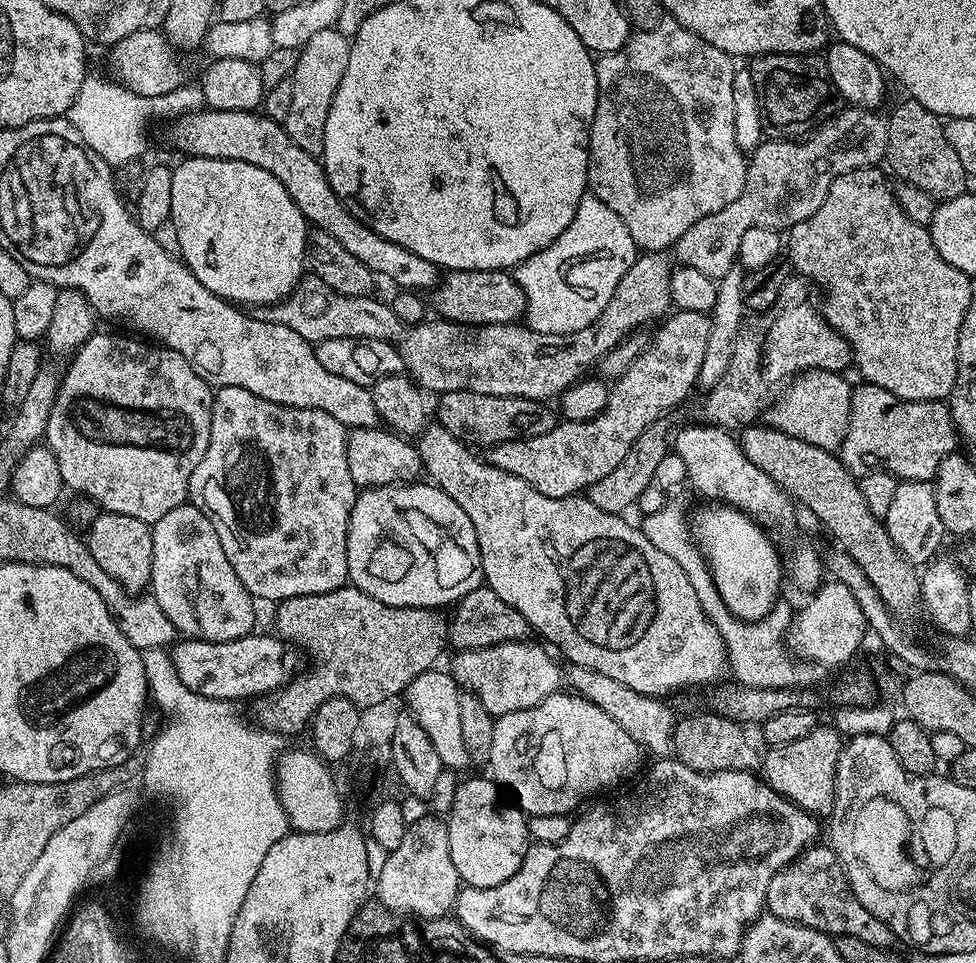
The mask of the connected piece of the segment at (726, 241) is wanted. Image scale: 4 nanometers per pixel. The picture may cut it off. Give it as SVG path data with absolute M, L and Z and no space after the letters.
M848 106L824 121L807 138L765 139L747 161L742 194L738 194L730 206L718 210L718 214L710 214L702 218L702 222L694 222L694 226L678 238L674 253L680 259L679 263L719 281L738 263L742 234L746 234L750 226L790 230L798 222L810 218L810 214L826 202L826 194L830 194L834 178L850 174L850 170L875 168L885 159L888 121L880 114L876 110Z

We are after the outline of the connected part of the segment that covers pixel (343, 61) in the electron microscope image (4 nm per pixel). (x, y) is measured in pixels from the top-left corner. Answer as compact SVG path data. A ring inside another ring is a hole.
M327 28L310 37L303 48L299 49L298 66L291 74L292 98L290 114L286 114L283 126L286 134L306 154L317 158L323 157L324 139L326 138L326 118L330 118L330 106L334 106L334 94L338 94L338 85L342 74L346 74L346 65L350 62L352 42L335 28Z

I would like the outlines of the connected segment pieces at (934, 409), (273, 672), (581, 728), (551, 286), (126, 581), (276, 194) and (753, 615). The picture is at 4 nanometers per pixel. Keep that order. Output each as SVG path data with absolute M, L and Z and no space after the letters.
M860 382L852 389L850 398L850 426L846 426L846 438L838 449L838 455L852 475L859 478L868 472L889 472L897 481L935 481L936 471L949 454L957 451L958 437L952 421L952 409L942 400L900 400L894 394Z
M251 632L241 639L228 640L226 643L181 639L170 650L175 672L188 690L212 700L237 702L242 698L252 700L275 692L287 684L297 671L296 660L292 657L293 649L275 634L257 634Z
M561 690L536 706L496 717L494 746L490 746L487 763L492 764L491 775L497 785L508 787L528 816L568 816L591 792L618 783L639 762L640 755L640 745L606 710L598 710L583 696Z
M585 194L578 202L578 210L570 222L570 226L566 226L566 230L562 230L562 234L558 234L558 238L554 242L550 242L550 246L538 250L530 258L526 258L516 265L514 269L516 282L525 294L523 319L526 321L527 327L542 334L574 334L578 330L586 330L586 326L593 324L598 318L598 314L602 314L602 310L606 310L606 302L610 302L610 294L614 294L614 286L618 286L618 282L622 282L622 274L626 274L626 270L630 270L637 255L638 249L634 238L630 238L630 230L626 230L626 222L622 222L622 218L618 218L618 214L614 214L614 210L610 210L610 206L606 206L606 202L602 202L597 196Z
M101 511L91 528L87 529L86 543L90 554L94 554L94 562L98 562L98 566L102 566L102 570L106 570L106 574L110 574L110 578L114 578L127 592L140 594L151 585L154 542L152 541L152 529L146 522L138 518L130 518L130 514Z
M194 156L181 161L180 165L172 168L170 223L174 230L178 230L179 255L194 278L198 278L198 282L202 282L202 286L215 296L237 306L275 306L290 297L306 272L310 225L298 206L294 206L294 198L286 194L282 182L258 166L248 166L246 162L237 160Z
M731 506L712 507L716 508L706 509L700 521L694 524L694 538L708 562L708 571L722 602L737 619L758 621L777 603L780 576L782 580L782 556L768 541L769 533L747 514Z

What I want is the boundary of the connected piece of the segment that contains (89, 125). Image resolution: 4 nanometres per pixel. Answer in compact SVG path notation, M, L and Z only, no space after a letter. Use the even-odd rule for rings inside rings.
M85 79L67 110L66 118L72 123L74 130L82 134L86 146L90 146L94 154L113 166L119 166L123 160L136 160L143 154L144 147L148 144L148 132L145 128L151 116L175 118L186 112L195 112L204 104L203 94L196 86L181 86L165 96L140 96L126 85L112 80Z

